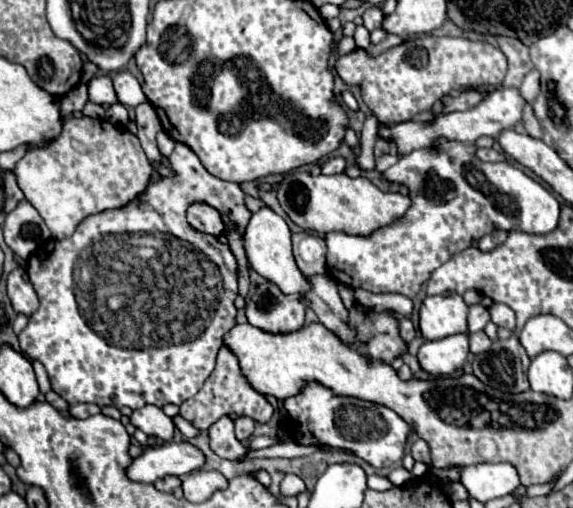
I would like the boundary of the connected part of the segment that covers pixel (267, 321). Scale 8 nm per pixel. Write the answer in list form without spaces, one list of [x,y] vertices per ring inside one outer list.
[[[265,280],[247,298],[249,324],[269,332],[291,332],[305,324],[305,300],[299,294],[283,294],[275,282]]]

